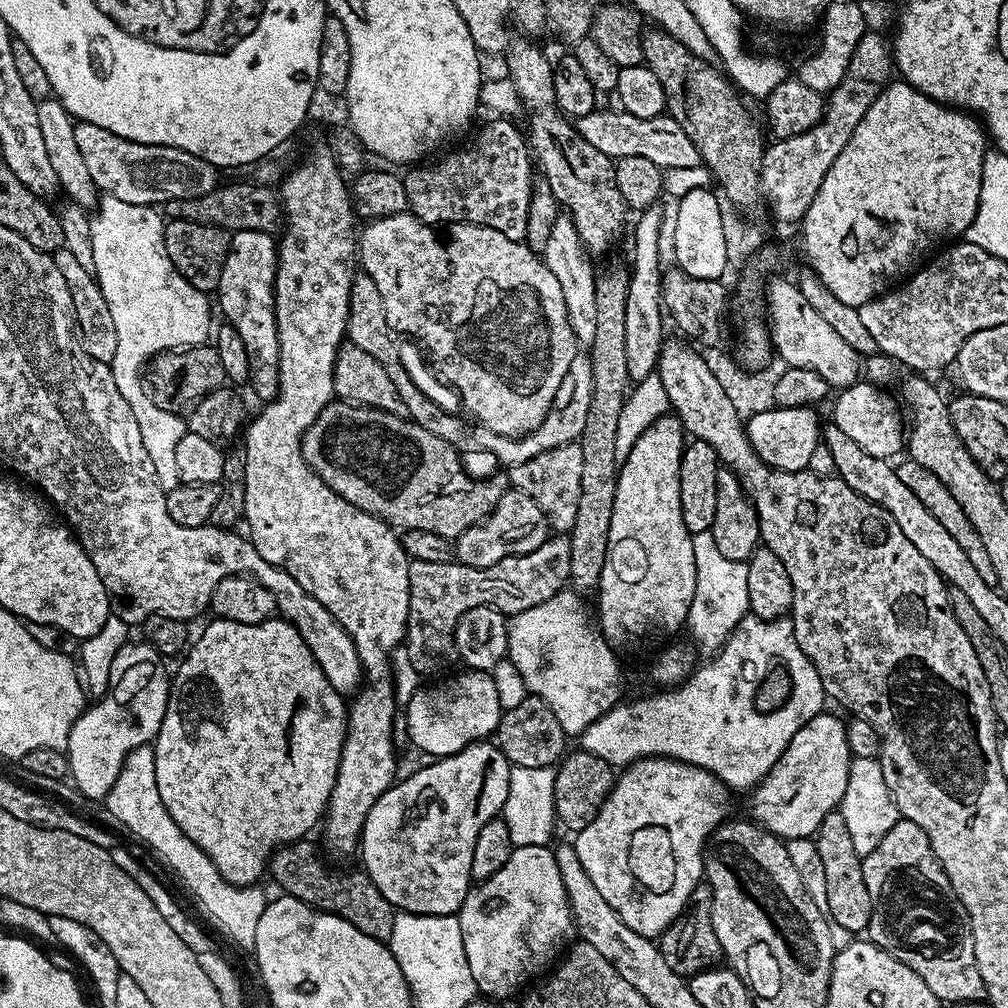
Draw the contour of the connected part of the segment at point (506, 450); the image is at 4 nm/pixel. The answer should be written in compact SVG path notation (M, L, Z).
M577 354L574 362L570 362L570 370L566 370L566 378L562 378L562 386L558 386L558 394L554 394L554 402L546 414L546 418L530 434L525 436L503 436L490 429L481 427L480 432L472 436L472 440L480 448L485 448L490 455L496 456L497 465L511 466L530 462L530 458L538 458L546 450L554 450L558 446L575 444L582 434L582 426L586 423L586 413L590 410L590 398L594 394L594 370L592 357L588 354Z

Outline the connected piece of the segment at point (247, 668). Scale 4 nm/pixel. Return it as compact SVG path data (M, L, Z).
M219 618L209 619L209 624L200 632L200 637L191 641L190 647L183 653L180 665L170 680L168 689L168 705L162 718L162 726L158 730L154 747L154 774L158 786L158 798L162 798L162 806L166 806L168 816L178 822L178 830L190 838L218 866L222 878L231 884L253 885L260 875L265 875L268 861L273 852L285 844L295 844L305 839L312 827L321 823L328 807L328 799L334 788L338 762L344 745L344 734L348 726L346 700L330 682L326 682L326 674L322 674L322 666L314 662L314 654L310 654L310 646L302 642L302 634L290 621L283 618L263 620L260 624L232 622Z

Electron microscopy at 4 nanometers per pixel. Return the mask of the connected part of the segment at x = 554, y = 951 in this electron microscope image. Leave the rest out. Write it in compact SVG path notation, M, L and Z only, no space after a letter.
M548 846L513 847L510 858L506 862L506 866L502 866L502 870L498 870L498 874L494 874L490 878L479 881L479 883L470 888L458 915L461 919L460 925L462 926L462 946L466 946L466 962L470 962L470 974L474 974L477 993L501 1002L507 1001L507 996L514 995L527 980L534 979L535 976L539 974L540 968L546 967L548 963L551 965L553 961L561 955L562 949L565 947L564 939L570 934L573 935L574 932L572 911L570 910L570 902L566 894L566 886L562 886L562 874L558 871L556 853Z

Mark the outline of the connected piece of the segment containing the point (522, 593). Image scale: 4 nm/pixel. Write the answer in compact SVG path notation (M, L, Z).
M552 534L538 546L538 550L530 550L521 556L502 558L502 562L494 562L494 566L475 568L459 562L443 564L442 562L422 562L412 560L409 563L410 570L410 610L408 611L408 625L404 631L402 641L403 651L408 651L408 660L420 672L440 672L448 668L452 663L457 663L456 655L456 623L471 608L477 608L483 604L490 608L497 608L505 614L515 614L522 610L530 610L530 606L538 606L550 598L554 598L559 592L565 591L569 583L570 574L570 542L567 535Z

